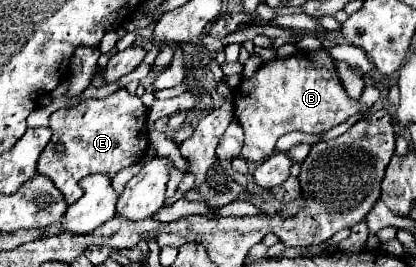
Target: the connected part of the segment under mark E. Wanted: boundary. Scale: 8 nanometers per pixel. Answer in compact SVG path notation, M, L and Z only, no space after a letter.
M126 88L118 90L116 94L104 98L104 100L80 100L78 104L70 108L60 108L50 116L50 128L52 128L52 140L44 148L40 160L38 160L38 172L48 176L56 188L64 194L66 202L72 204L82 196L80 180L94 174L94 172L104 172L110 178L130 166L136 164L144 158L150 140L148 140L148 126L146 126L146 108L138 96L130 96Z

